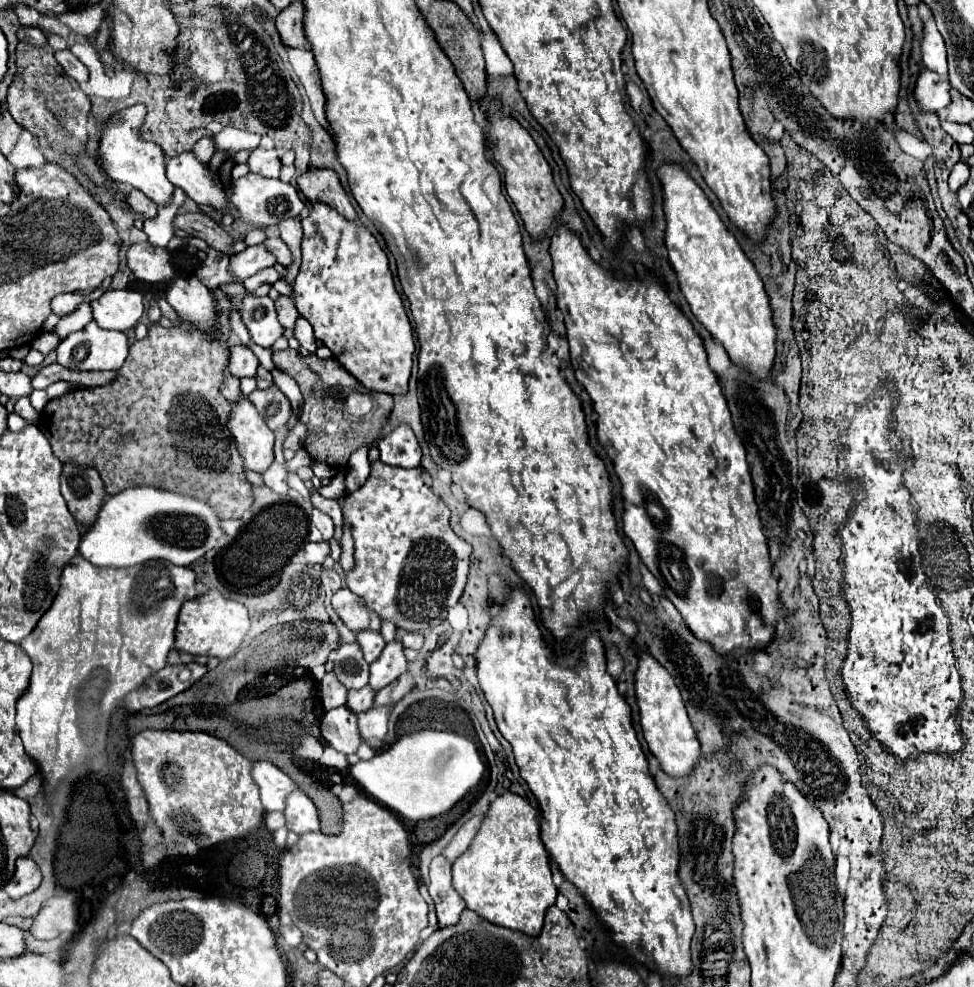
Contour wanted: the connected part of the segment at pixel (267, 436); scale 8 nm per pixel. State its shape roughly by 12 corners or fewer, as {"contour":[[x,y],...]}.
{"contour":[[241,396],[227,422],[245,468],[273,464],[275,434]]}

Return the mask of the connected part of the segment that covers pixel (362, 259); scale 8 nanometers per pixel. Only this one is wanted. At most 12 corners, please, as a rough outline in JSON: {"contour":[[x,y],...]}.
{"contour":[[323,202],[295,306],[365,388],[405,394],[415,340],[387,254]]}

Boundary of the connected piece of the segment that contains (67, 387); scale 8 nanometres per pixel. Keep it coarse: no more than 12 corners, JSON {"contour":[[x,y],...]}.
{"contour":[[55,382],[47,392],[49,400],[77,390],[71,382]]}

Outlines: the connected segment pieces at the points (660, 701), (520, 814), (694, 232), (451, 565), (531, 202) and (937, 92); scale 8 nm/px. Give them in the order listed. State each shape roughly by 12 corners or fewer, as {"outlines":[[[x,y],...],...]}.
{"outlines":[[[649,652],[635,672],[641,728],[669,776],[699,740],[673,676]],[[505,792],[453,864],[485,920],[537,936],[555,904],[537,810]],[[661,164],[665,246],[691,312],[765,378],[763,280],[709,198]],[[421,470],[341,500],[347,588],[407,632],[447,618],[471,546]],[[489,106],[487,146],[533,240],[563,198],[531,134]],[[921,70],[915,100],[925,114],[951,100],[949,82]]]}

